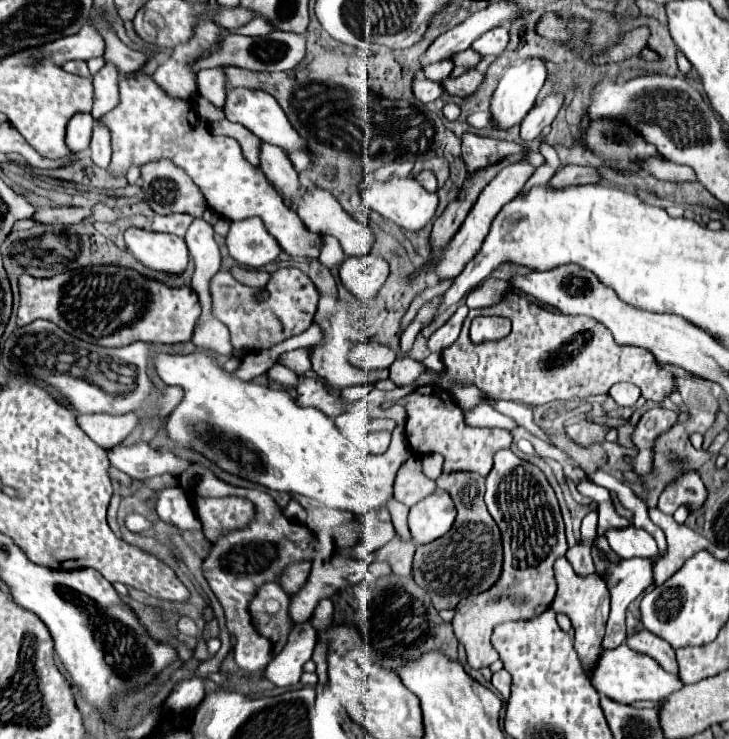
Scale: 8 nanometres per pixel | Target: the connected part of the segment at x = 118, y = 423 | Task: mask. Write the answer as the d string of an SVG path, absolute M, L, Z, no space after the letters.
M88 413L88 415L78 415L78 425L82 427L84 433L92 437L100 447L112 447L118 445L126 435L130 435L136 427L140 427L144 421L136 413L122 413L122 415L112 415L112 413Z

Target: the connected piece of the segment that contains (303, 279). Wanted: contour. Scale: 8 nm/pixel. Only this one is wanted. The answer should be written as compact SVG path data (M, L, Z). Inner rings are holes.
M282 267L282 269L278 269L270 275L270 281L268 281L266 289L270 293L268 299L256 301L254 299L256 291L242 285L240 281L236 281L230 275L230 271L218 271L210 279L212 315L228 327L230 337L232 337L232 347L240 353L270 349L272 345L278 345L284 339L306 331L314 321L314 313L318 309L320 293L306 273L302 273L296 267ZM262 329L268 329L270 335L272 335L268 343L258 339L258 331L262 331Z

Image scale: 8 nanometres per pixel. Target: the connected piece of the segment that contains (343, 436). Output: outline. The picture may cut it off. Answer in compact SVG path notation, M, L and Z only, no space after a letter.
M158 353L154 363L156 363L156 373L166 385L184 387L184 399L168 419L168 435L176 443L194 447L196 451L204 453L224 471L230 471L238 477L244 477L268 489L306 495L326 507L348 511L354 515L364 515L366 511L378 511L380 507L386 507L386 503L392 499L392 483L396 471L410 457L410 447L406 445L404 427L398 425L392 431L392 443L386 453L372 455L358 451L359 436L367 435L360 433L359 429L362 430L363 427L364 432L364 425L367 426L370 419L379 417L380 409L370 409L366 403L358 402L371 392L373 385L358 385L340 390L344 404L349 407L356 405L356 411L349 413L349 416L340 415L331 418L314 407L298 407L284 389L270 389L232 377L230 373L220 369L214 363L214 359L206 353L192 353L192 355Z

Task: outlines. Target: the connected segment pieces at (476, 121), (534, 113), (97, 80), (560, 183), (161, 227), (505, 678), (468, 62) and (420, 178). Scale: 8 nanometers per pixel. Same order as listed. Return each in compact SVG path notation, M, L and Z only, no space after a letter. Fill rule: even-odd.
M490 111L484 113L472 113L468 115L468 125L474 129L482 129L482 127L490 127L492 119L490 119Z
M554 93L550 97L546 97L538 107L530 109L530 113L524 117L522 125L520 125L520 137L522 141L534 141L544 127L548 127L554 117L558 115L560 107L562 107L564 97L560 93Z
M104 65L94 77L94 107L92 117L98 119L118 105L118 69L114 65Z
M564 165L548 181L548 187L552 187L552 189L564 189L564 187L586 185L586 183L598 183L596 169L592 169L592 167L578 167L578 165Z
M174 213L174 215L156 215L154 217L154 231L162 231L162 233L174 233L178 237L184 237L188 225L194 221L194 217L186 215L186 213Z
M502 669L500 673L492 675L492 685L502 693L504 699L510 697L510 675L508 675L506 669Z
M464 51L464 53L452 57L454 65L464 65L464 67L476 67L478 59L480 59L480 55L476 51Z
M422 169L416 177L414 177L422 187L426 187L428 191L436 191L436 177L430 169Z

